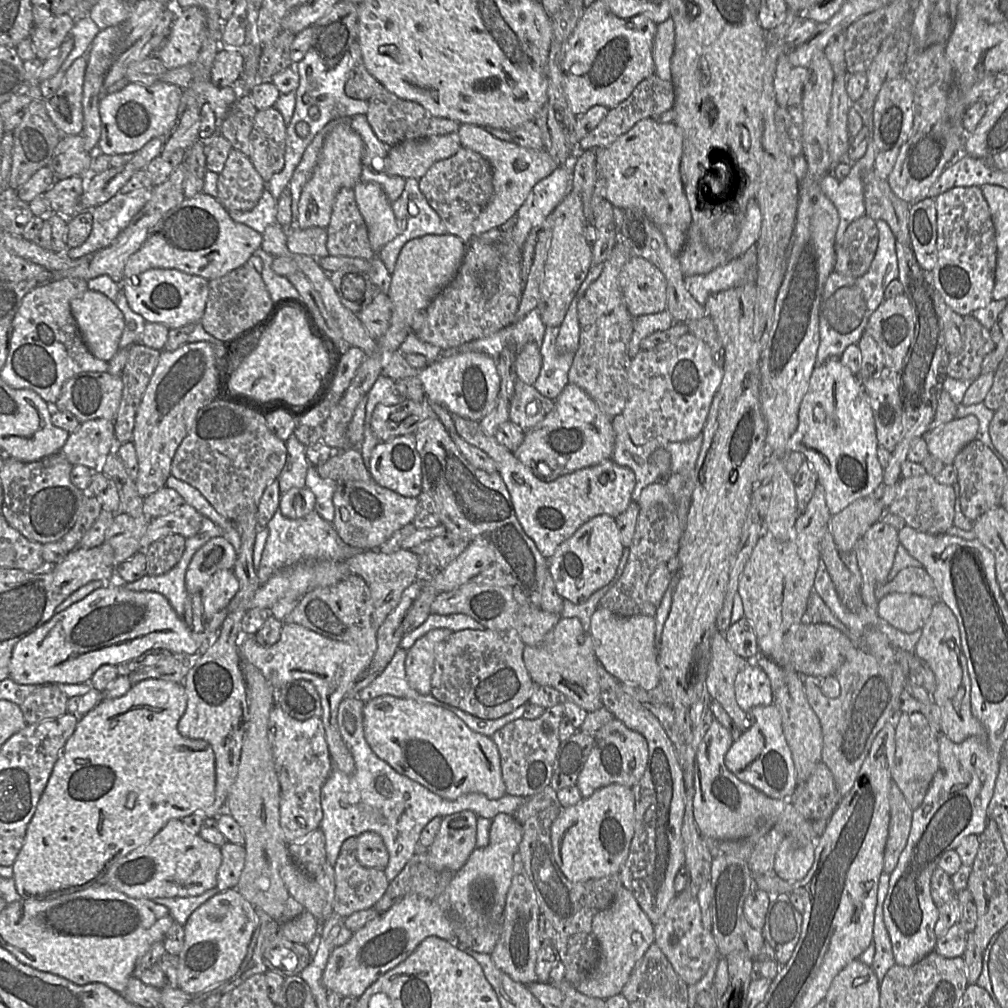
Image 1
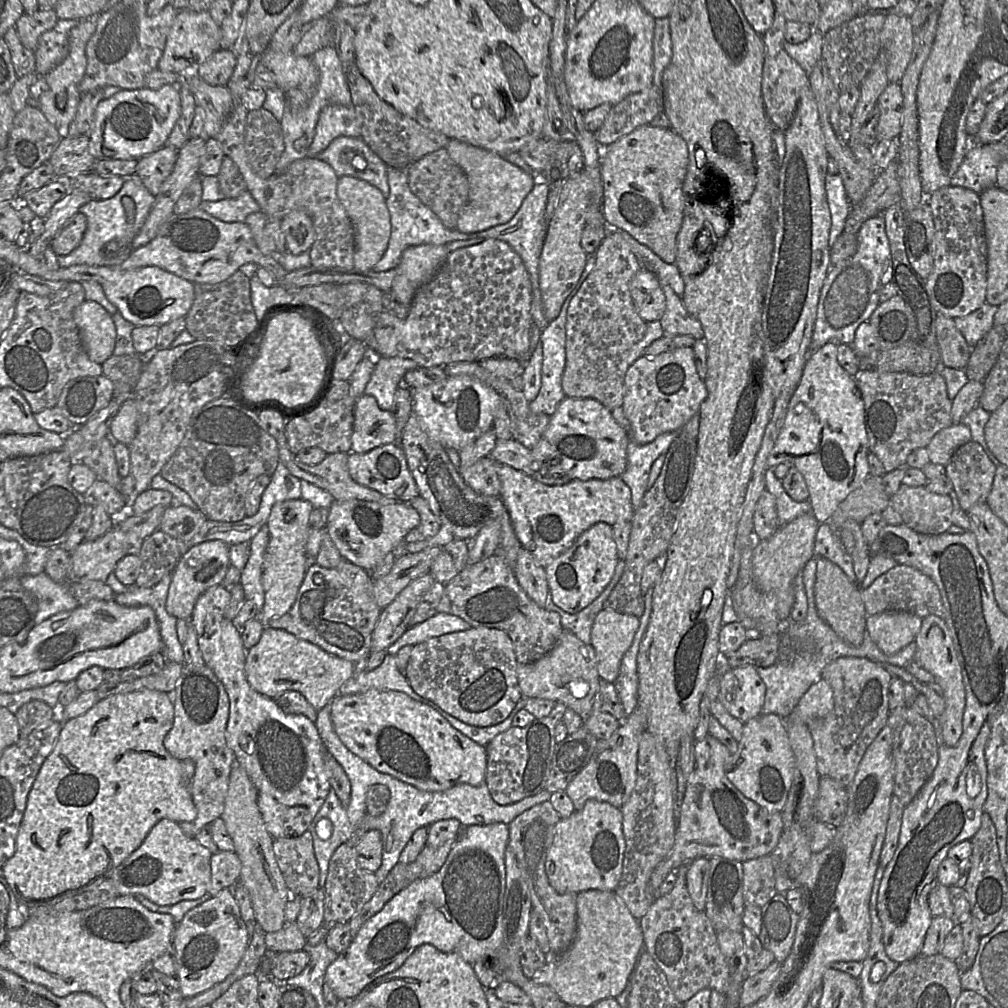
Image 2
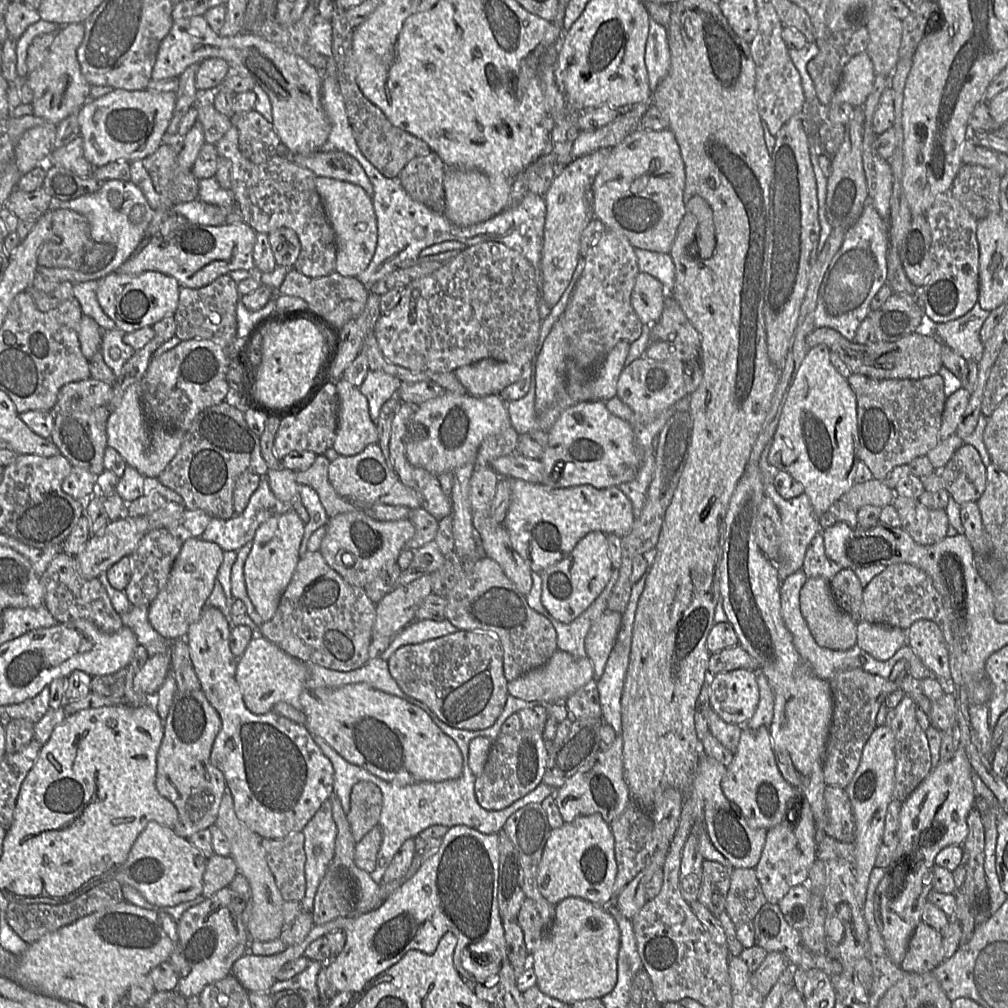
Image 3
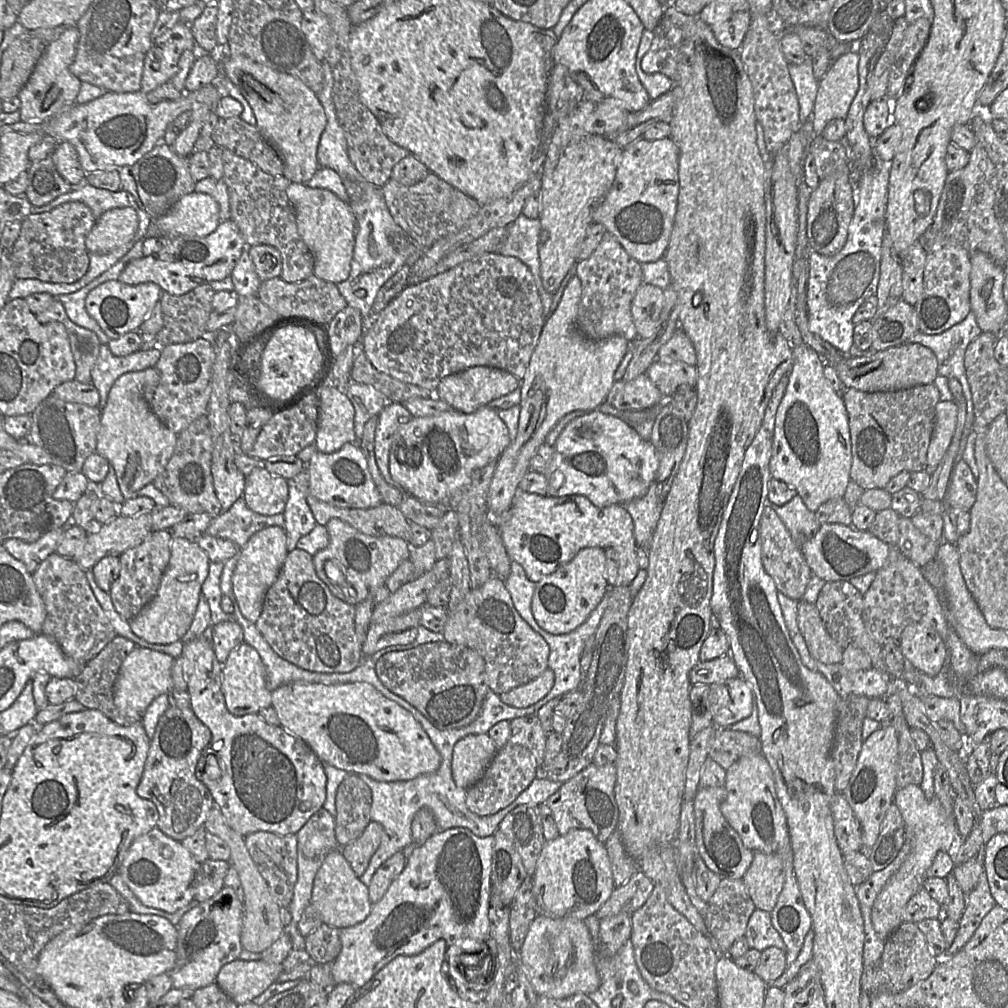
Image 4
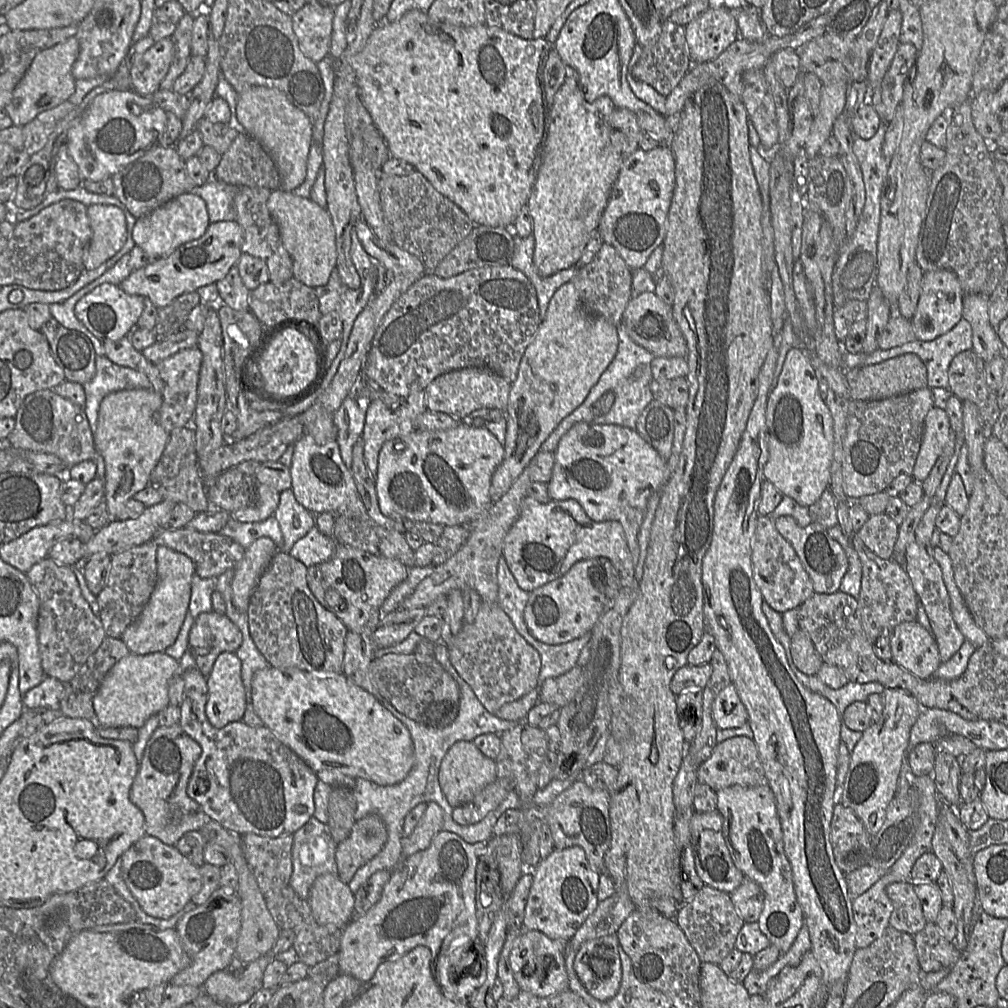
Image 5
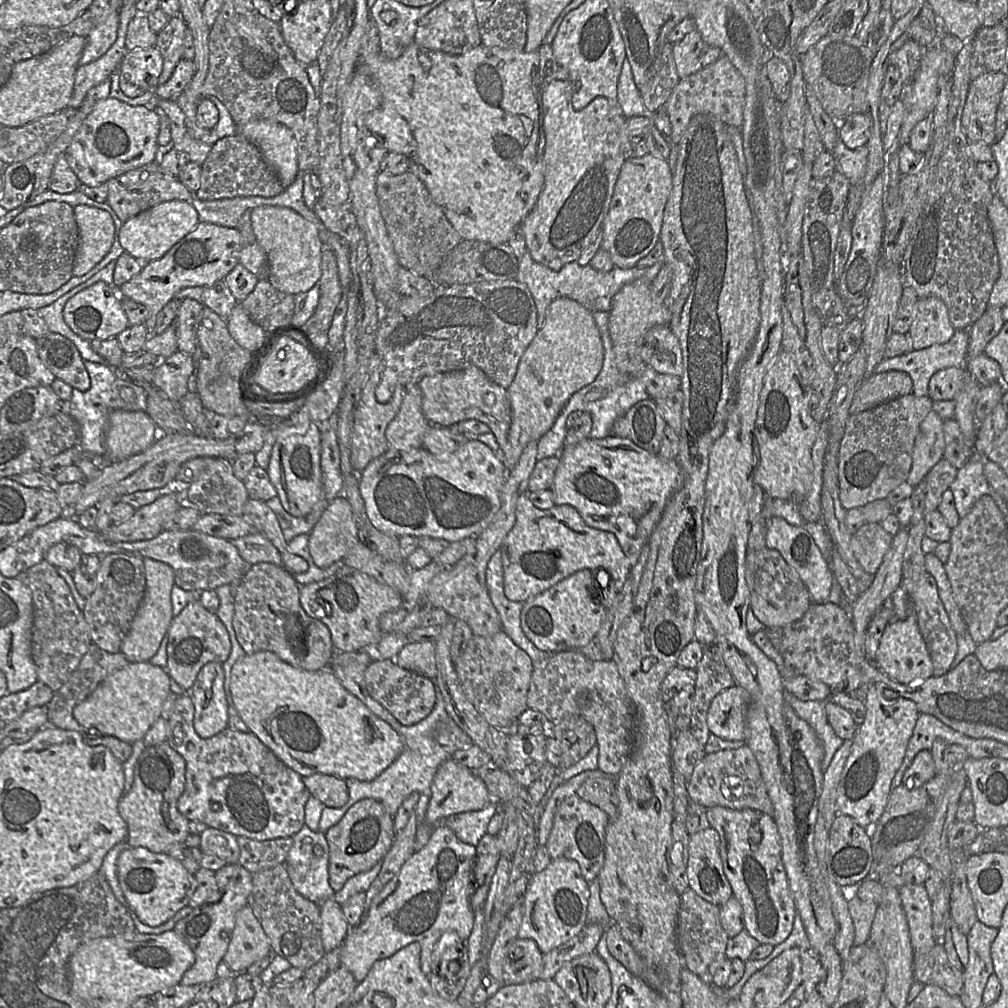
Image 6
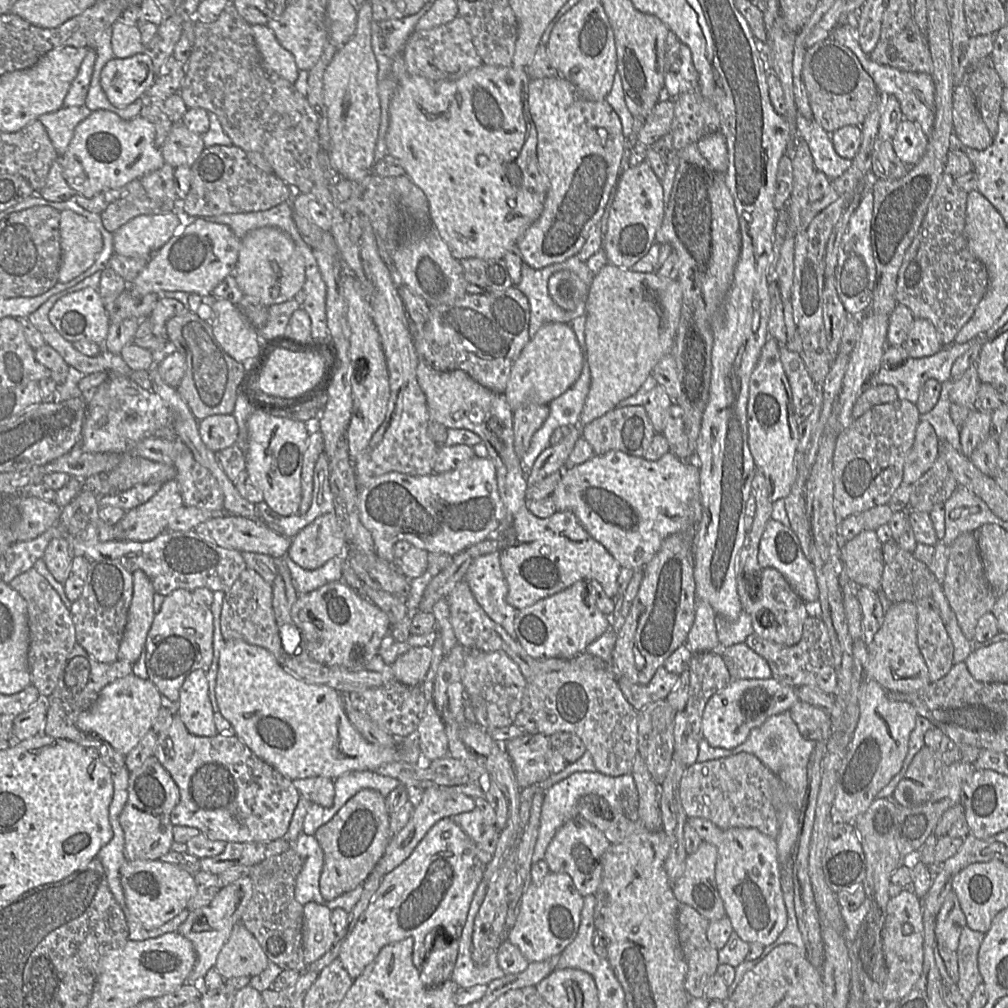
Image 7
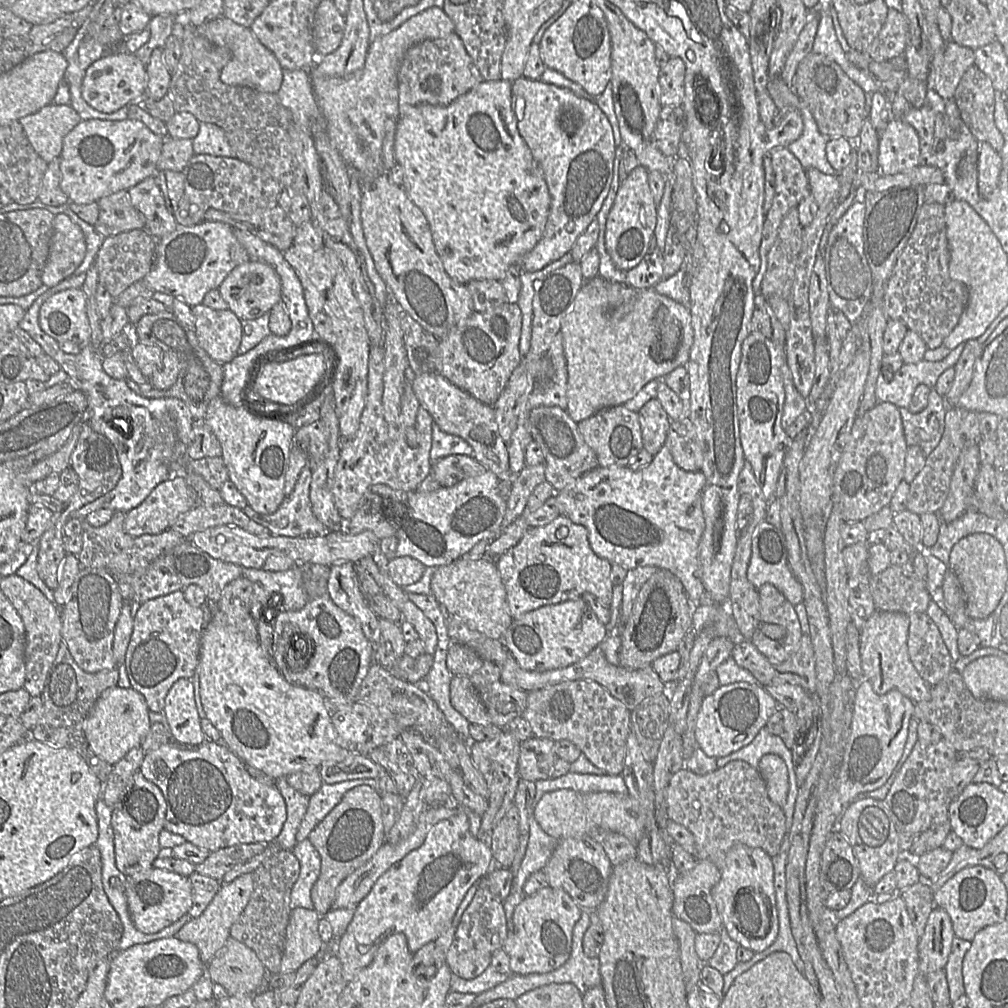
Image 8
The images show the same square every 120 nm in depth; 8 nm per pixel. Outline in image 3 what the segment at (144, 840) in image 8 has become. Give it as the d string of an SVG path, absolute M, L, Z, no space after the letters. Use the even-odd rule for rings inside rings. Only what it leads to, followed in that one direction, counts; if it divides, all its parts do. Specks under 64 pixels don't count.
M201 689L175 692L157 752L155 786L177 809L178 821L172 830L179 837L188 839L216 821L226 784L223 773L211 763L210 756L220 729L220 716Z

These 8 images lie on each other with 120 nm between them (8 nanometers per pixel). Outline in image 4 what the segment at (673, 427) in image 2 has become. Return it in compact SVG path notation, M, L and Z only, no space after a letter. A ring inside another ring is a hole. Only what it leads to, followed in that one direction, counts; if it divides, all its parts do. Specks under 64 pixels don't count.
M643 373L631 381L615 381L605 402L619 410L643 410L657 405L663 399L660 390Z

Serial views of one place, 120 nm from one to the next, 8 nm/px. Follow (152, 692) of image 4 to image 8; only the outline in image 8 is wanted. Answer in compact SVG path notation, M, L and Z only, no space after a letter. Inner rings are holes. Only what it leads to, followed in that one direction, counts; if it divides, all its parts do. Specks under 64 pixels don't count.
M115 685L98 697L84 720L83 731L91 751L101 760L115 765L131 749L141 747L151 725L145 697L132 687Z

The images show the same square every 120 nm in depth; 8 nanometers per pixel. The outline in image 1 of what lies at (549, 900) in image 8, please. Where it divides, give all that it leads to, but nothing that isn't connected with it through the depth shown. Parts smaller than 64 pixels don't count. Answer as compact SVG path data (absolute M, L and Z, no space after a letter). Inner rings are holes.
M610 784L579 803L563 808L551 826L557 864L567 879L585 882L619 873L627 858L635 824L635 796L631 787Z

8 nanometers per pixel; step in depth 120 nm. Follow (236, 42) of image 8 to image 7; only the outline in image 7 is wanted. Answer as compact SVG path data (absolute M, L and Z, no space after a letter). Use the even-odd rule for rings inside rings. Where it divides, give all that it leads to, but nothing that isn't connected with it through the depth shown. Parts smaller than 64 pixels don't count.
M252 25L252 33L265 69L295 83L299 69L294 56L277 40L267 25Z

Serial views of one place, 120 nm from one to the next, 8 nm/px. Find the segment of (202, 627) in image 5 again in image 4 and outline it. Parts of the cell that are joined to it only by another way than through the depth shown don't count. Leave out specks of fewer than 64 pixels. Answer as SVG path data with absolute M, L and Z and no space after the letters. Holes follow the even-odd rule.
M235 620L223 621L209 628L209 639L221 664L227 660L230 652L243 642L243 638L243 629Z

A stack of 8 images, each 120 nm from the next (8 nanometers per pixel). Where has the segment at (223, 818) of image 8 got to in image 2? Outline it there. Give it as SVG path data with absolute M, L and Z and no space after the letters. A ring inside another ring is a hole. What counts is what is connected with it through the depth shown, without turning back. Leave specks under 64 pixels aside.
M218 585L215 587L212 587L208 589L206 592L204 592L198 601L196 602L195 608L193 610L190 622L193 625L193 627L196 630L197 633L197 639L198 639L198 645L199 649L202 653L204 664L209 667L214 674L217 676L217 678L221 681L223 684L226 693L229 698L229 717L226 727L226 743L228 747L233 751L235 755L235 760L237 763L241 765L242 768L246 771L247 775L251 779L252 783L257 789L258 792L258 798L257 798L257 804L259 807L259 810L261 812L265 827L268 831L268 833L274 838L295 838L297 836L302 835L305 833L309 826L318 813L320 807L324 803L326 797L329 794L329 791L331 789L330 785L330 779L328 777L328 771L325 763L325 751L326 748L319 736L317 727L315 725L315 722L311 721L309 718L303 715L295 715L295 714L287 714L285 713L276 703L274 699L271 699L265 695L262 695L255 691L247 681L246 673L245 673L245 660L246 660L246 649L243 646L241 633L236 629L234 624L225 618L225 610L229 606L232 598L231 589L227 589L223 587L222 585Z

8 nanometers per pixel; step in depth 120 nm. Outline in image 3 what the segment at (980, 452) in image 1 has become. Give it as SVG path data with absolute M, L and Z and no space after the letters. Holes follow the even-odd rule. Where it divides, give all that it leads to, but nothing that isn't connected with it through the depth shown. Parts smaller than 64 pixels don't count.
M962 444L940 474L943 488L960 506L977 502L986 487L987 467L977 449L970 444Z

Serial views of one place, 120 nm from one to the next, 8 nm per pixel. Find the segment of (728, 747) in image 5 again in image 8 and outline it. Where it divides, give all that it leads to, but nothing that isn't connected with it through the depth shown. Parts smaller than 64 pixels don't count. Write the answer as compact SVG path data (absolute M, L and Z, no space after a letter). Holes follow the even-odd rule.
M742 760L731 761L724 767L705 775L681 769L671 778L665 800L669 820L681 824L693 834L695 847L692 854L697 860L712 861L720 871L727 852L734 845L745 844L751 848L760 848L773 858L779 852L782 841L788 833L783 808L769 799L765 781L758 769Z

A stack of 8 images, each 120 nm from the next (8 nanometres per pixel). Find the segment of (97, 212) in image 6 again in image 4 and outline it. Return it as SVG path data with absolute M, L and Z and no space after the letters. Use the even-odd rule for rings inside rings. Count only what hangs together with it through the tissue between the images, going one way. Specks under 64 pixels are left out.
M114 208L104 212L86 239L90 254L103 255L130 242L139 226L133 208Z

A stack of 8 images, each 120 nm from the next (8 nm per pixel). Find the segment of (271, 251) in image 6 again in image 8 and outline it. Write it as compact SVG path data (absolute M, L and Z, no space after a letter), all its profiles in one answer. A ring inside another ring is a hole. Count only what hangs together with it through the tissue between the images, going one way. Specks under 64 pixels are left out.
M249 260L233 269L218 290L227 303L228 309L242 321L268 314L282 299L281 278L276 270L265 262L255 260Z

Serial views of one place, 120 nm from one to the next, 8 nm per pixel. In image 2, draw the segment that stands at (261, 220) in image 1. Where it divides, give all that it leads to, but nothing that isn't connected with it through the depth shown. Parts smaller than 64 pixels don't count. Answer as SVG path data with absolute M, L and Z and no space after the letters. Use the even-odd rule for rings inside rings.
M248 191L236 198L202 201L199 208L218 220L228 223L244 223L248 215L260 211L259 205Z

